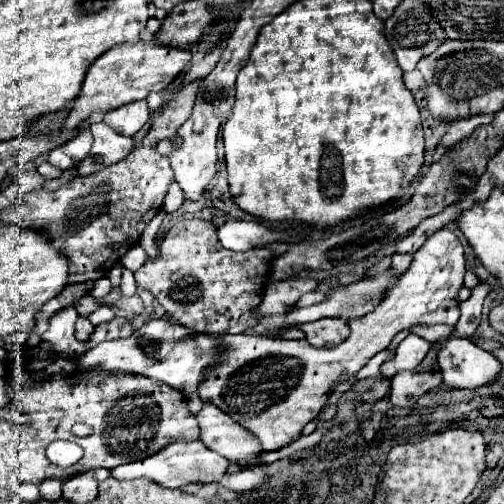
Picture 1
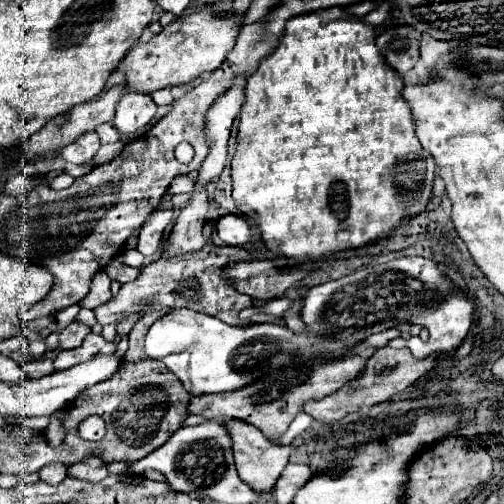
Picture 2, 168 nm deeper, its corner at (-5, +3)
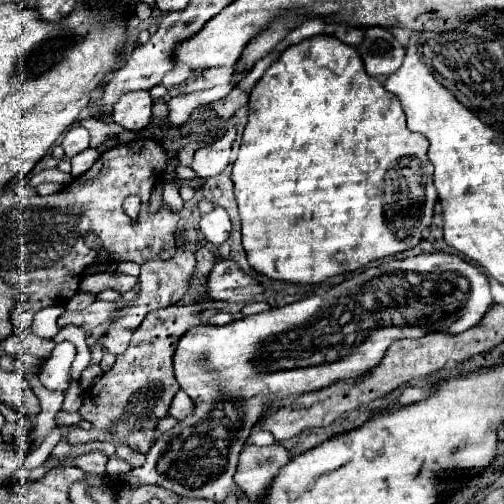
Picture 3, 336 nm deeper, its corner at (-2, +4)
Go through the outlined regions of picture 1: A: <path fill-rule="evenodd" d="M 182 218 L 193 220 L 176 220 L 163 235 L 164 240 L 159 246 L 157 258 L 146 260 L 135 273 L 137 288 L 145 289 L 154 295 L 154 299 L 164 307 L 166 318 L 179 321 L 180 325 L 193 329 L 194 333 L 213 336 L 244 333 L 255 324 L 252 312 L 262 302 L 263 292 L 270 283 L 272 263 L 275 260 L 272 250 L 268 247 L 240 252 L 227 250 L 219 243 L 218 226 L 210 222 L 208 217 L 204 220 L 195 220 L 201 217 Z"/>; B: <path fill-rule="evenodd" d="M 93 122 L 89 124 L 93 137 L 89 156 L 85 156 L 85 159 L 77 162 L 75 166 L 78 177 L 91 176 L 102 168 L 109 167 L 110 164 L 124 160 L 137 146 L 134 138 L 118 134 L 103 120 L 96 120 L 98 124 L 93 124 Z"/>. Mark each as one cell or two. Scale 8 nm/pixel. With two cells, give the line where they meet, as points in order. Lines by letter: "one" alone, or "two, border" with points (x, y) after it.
A: one
B: one

